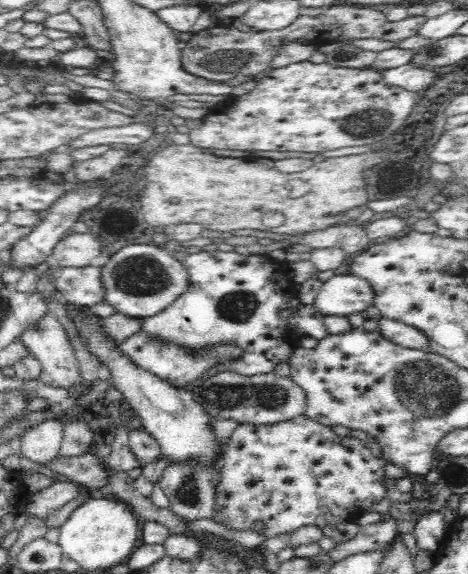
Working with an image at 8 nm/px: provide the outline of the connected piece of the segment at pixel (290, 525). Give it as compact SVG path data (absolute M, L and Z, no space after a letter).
M305 415L274 425L238 424L233 430L223 455L220 482L216 486L216 522L229 530L253 531L254 523L263 521L265 530L259 534L270 539L284 533L293 533L305 525L337 526L357 520L370 512L371 507L388 497L382 481L385 459L376 458L359 439L339 437L331 427L307 418Z

